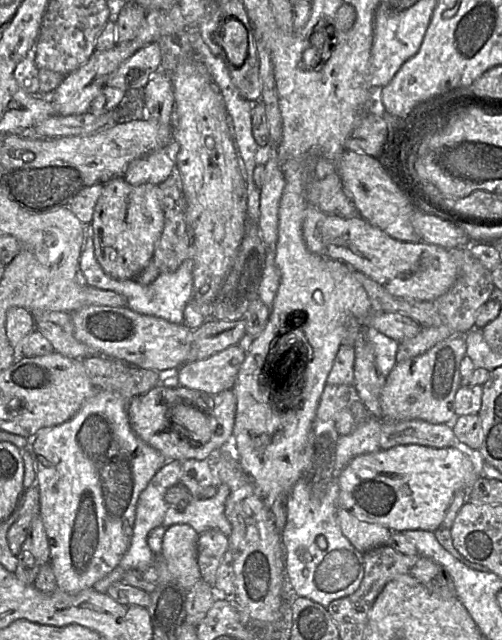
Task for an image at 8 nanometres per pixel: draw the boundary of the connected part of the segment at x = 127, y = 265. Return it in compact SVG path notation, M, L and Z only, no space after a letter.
M124 176L114 177L103 184L93 213L91 233L95 257L112 278L135 279L153 259L155 245L164 226L157 189L158 185L151 183L131 185Z

